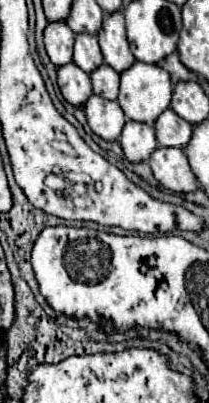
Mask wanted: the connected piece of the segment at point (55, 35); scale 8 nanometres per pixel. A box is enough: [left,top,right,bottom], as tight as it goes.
[45,22,75,68]

